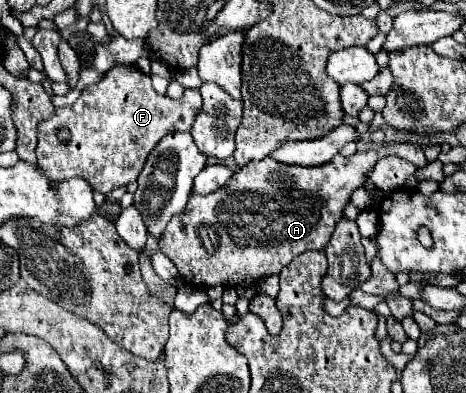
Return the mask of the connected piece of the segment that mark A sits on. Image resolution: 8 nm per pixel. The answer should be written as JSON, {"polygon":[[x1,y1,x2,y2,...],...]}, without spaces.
{"polygon":[[385,144,349,158,337,154,321,166,281,166,271,156,239,168,233,178,209,196,191,194,185,212,173,216,159,236,159,250,175,264,181,280,193,286,237,288,279,274,295,256,327,246,351,192,365,186,377,160,399,156,425,166,423,146]]}

